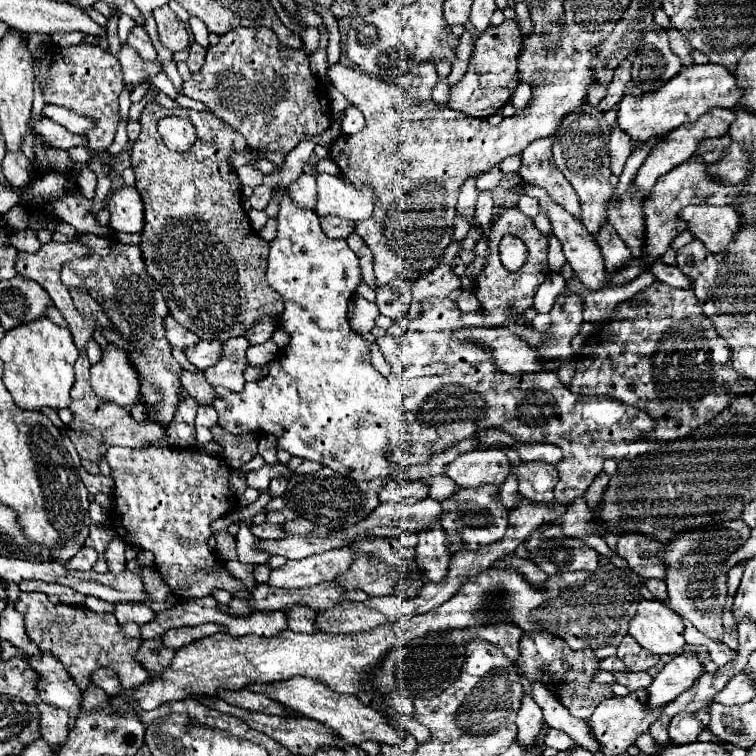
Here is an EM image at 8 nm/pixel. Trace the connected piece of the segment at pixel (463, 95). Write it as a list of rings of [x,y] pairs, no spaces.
[[[504,20],[502,26],[488,28],[486,32],[482,32],[474,44],[466,74],[450,88],[448,106],[472,118],[488,118],[496,114],[504,104],[508,104],[520,82],[516,68],[520,46],[522,46],[522,32],[516,20]]]

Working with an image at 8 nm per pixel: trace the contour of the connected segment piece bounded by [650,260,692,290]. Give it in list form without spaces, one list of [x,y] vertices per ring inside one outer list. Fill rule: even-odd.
[[[656,260],[652,266],[650,266],[650,274],[658,280],[658,282],[664,282],[664,284],[670,284],[674,288],[688,288],[690,290],[690,282],[688,278],[684,278],[684,274],[680,274],[680,270],[676,270],[676,266],[666,266],[662,260]]]

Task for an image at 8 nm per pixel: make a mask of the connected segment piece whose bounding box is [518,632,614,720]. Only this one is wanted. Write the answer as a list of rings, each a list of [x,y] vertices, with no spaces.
[[[548,632],[524,634],[524,638],[520,640],[518,668],[522,670],[522,674],[528,678],[530,684],[540,682],[542,686],[546,686],[558,698],[558,702],[576,718],[586,720],[588,716],[592,716],[594,708],[602,700],[614,696],[612,686],[596,684],[592,680],[592,676],[600,670],[598,662],[600,660],[596,658],[594,650],[570,650],[562,638]]]

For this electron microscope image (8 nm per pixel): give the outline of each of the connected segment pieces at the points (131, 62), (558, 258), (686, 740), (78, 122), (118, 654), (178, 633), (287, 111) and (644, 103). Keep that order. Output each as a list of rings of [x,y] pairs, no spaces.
[[[124,44],[118,52],[118,60],[122,64],[122,70],[124,70],[124,82],[126,86],[138,86],[142,82],[146,82],[146,78],[150,78],[152,74],[158,74],[162,70],[160,62],[154,60],[154,62],[144,62],[138,52]]]
[[[552,234],[552,238],[548,238],[548,246],[550,246],[550,254],[548,254],[550,270],[552,270],[552,272],[560,272],[562,266],[564,266],[564,262],[566,262],[566,258],[564,258],[562,248],[560,248],[558,240],[554,238],[554,234]]]
[[[680,712],[670,720],[670,738],[678,744],[690,744],[696,742],[698,734],[704,730],[704,724],[700,722],[700,718],[696,718],[696,714],[690,712]]]
[[[46,104],[42,108],[42,118],[50,118],[50,120],[62,124],[72,134],[86,134],[94,126],[92,118],[76,114],[64,106],[54,106],[54,104]]]
[[[22,592],[16,600],[16,610],[24,616],[28,636],[38,644],[42,652],[52,652],[68,670],[80,690],[90,686],[90,672],[96,668],[112,668],[124,688],[136,688],[146,682],[148,672],[134,658],[142,640],[128,638],[114,614],[96,614],[86,606],[52,604],[42,592]]]
[[[198,624],[198,626],[182,626],[182,628],[176,628],[176,630],[168,630],[164,634],[164,644],[172,650],[178,650],[194,640],[200,640],[200,638],[206,638],[206,636],[212,636],[216,632],[224,632],[224,628],[220,628],[218,624]]]
[[[236,28],[220,36],[216,46],[208,48],[202,68],[184,80],[180,94],[202,102],[214,116],[238,130],[250,148],[282,150],[288,154],[306,134],[322,134],[330,126],[330,100],[324,84],[310,72],[310,60],[304,48],[278,46],[278,36],[268,28]]]
[[[704,64],[704,66],[686,66],[676,78],[642,96],[624,96],[618,104],[618,128],[626,132],[632,140],[646,142],[654,136],[664,136],[684,122],[694,122],[710,108],[734,108],[740,100],[740,88],[736,86],[734,74],[724,70],[724,66]]]

